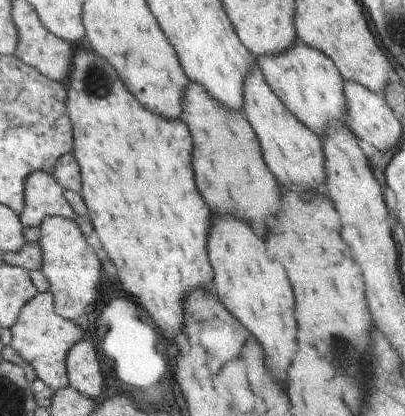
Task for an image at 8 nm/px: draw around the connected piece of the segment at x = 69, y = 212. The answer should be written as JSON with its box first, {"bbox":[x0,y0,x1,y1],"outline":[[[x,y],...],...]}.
{"bbox":[21,171,75,227],"outline":[[[35,171],[26,183],[26,209],[21,220],[25,227],[40,227],[48,216],[60,216],[75,221],[75,211],[64,197],[64,188],[56,177],[45,171]]]}

